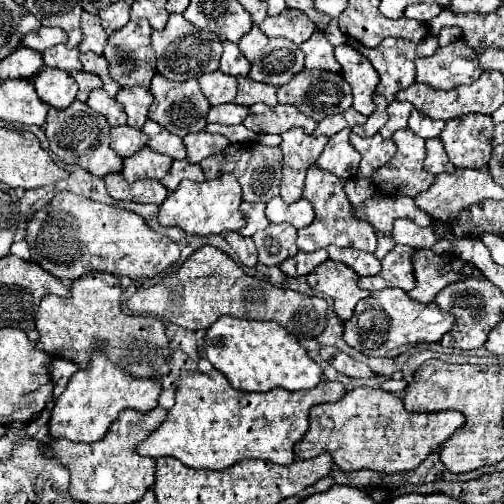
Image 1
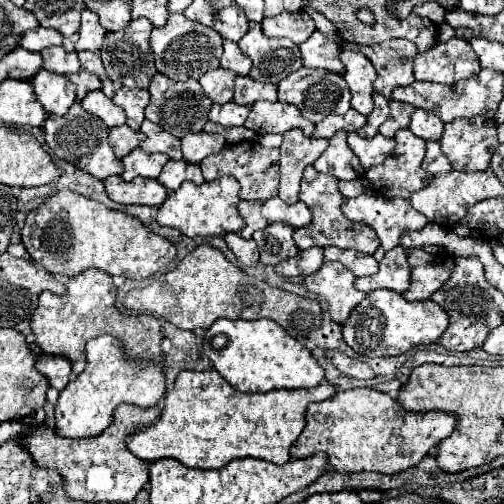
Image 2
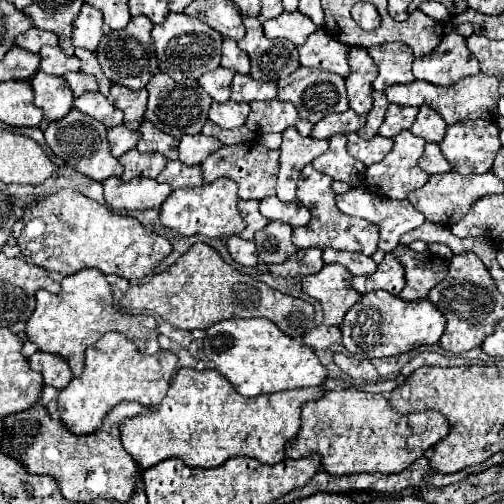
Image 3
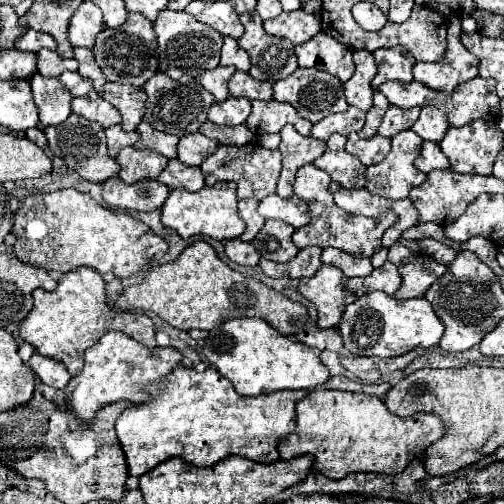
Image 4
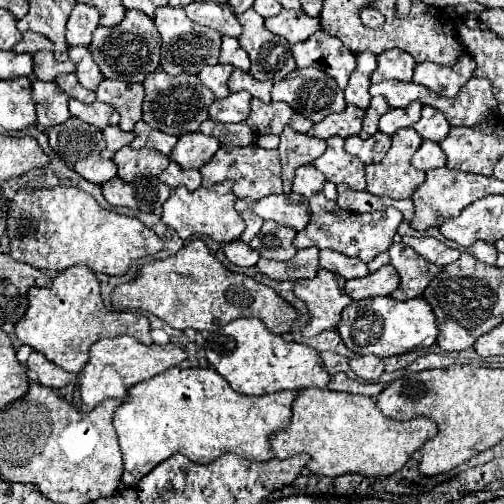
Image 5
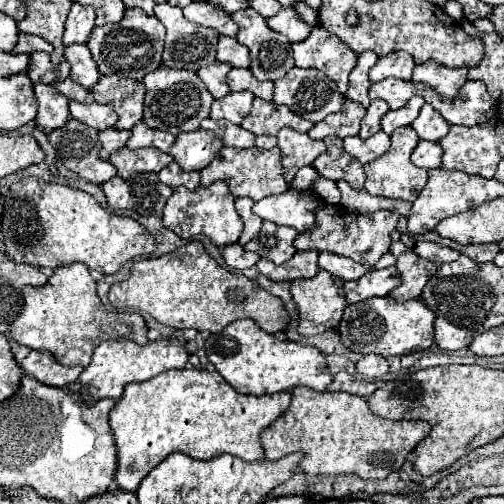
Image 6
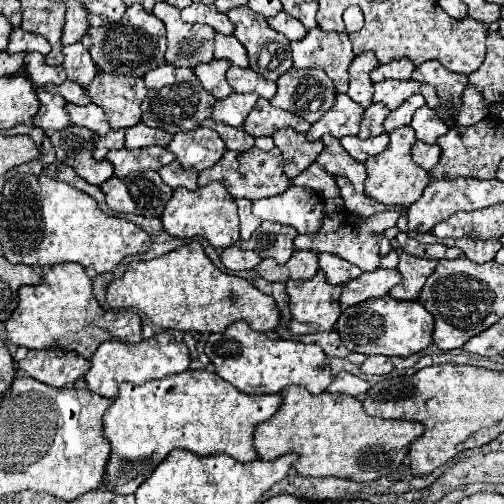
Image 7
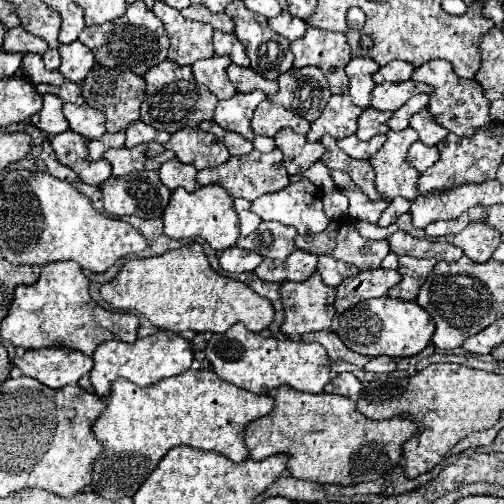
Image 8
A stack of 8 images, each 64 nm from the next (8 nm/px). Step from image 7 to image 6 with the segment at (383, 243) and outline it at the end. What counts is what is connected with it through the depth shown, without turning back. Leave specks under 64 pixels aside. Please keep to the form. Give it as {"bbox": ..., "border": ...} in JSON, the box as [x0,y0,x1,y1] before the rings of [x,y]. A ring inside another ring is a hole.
{"bbox":[294,200,400,268],"border":[[[320,200],[318,208],[316,208],[316,224],[312,226],[312,230],[302,232],[296,236],[294,246],[296,250],[318,250],[318,252],[332,252],[332,254],[340,254],[346,258],[352,258],[360,264],[364,264],[366,268],[374,268],[376,262],[380,260],[382,254],[388,252],[390,248],[390,232],[396,228],[400,214],[398,212],[390,212],[390,210],[378,210],[374,214],[354,214],[344,210],[342,206],[330,206],[326,202]]]}

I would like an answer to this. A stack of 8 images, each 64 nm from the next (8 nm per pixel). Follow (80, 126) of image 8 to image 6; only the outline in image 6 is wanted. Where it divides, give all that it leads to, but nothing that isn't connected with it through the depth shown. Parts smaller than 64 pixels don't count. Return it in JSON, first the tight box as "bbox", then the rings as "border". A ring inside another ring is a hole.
{"bbox":[70,102,116,132],"border":[[[70,102],[70,116],[78,122],[92,126],[98,132],[112,128],[116,124],[116,114],[112,112],[112,108],[108,108],[104,104],[96,104],[96,102],[92,102],[92,104]]]}

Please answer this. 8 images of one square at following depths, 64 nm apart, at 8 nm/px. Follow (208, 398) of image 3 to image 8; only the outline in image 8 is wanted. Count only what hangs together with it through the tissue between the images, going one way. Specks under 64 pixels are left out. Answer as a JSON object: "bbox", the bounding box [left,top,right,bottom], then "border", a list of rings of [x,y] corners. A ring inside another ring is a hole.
{"bbox":[90,370,274,500],"border":[[[186,370],[148,388],[120,378],[102,400],[106,402],[106,410],[92,426],[96,440],[102,444],[102,452],[98,456],[100,460],[92,464],[94,478],[90,486],[106,500],[134,496],[162,456],[180,444],[224,454],[232,462],[246,460],[244,428],[252,420],[268,414],[274,406],[270,396],[236,388],[220,380],[212,370]]]}

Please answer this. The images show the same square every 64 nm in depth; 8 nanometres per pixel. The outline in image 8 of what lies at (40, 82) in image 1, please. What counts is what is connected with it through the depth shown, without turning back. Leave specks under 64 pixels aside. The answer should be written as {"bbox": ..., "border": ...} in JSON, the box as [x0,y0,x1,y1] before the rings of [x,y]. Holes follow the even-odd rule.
{"bbox":[32,94,68,136],"border":[[[44,94],[44,106],[38,114],[32,116],[32,124],[48,136],[56,136],[68,130],[68,120],[62,114],[62,102],[58,96]]]}

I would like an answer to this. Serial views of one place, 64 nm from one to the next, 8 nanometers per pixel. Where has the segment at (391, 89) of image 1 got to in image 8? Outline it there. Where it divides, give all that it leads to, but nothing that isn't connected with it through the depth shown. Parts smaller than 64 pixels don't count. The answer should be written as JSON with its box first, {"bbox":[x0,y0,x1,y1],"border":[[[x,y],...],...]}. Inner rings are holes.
{"bbox":[374,60,414,84],"border":[[[392,60],[392,64],[386,64],[384,68],[380,68],[374,76],[374,82],[380,84],[380,82],[404,82],[404,80],[410,80],[410,74],[414,72],[414,66],[408,64],[408,62],[402,62],[402,60]]]}

